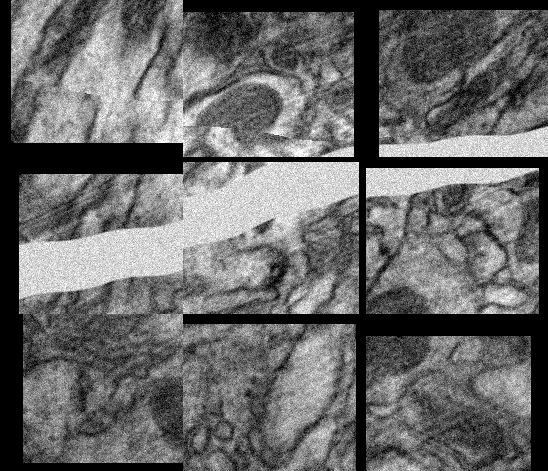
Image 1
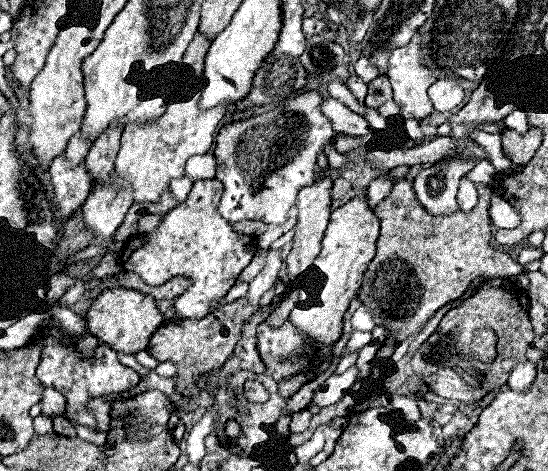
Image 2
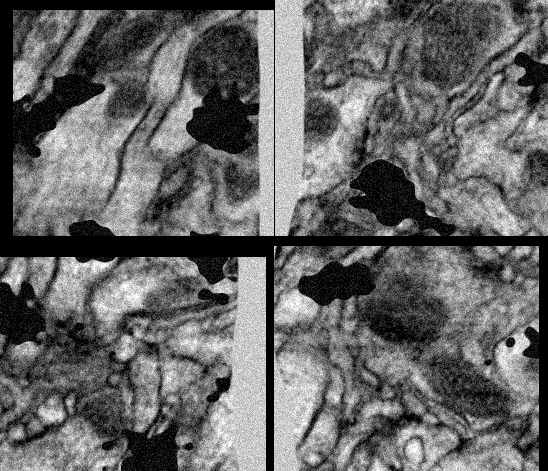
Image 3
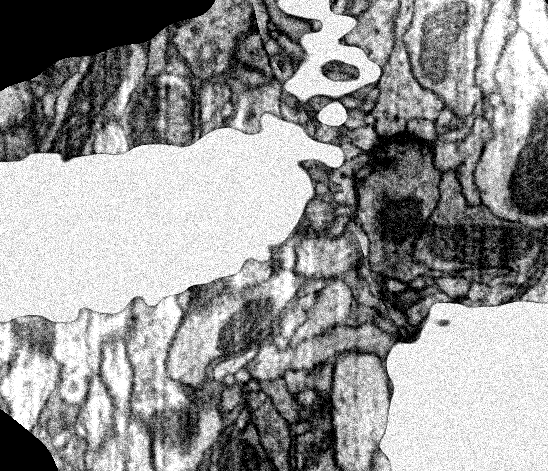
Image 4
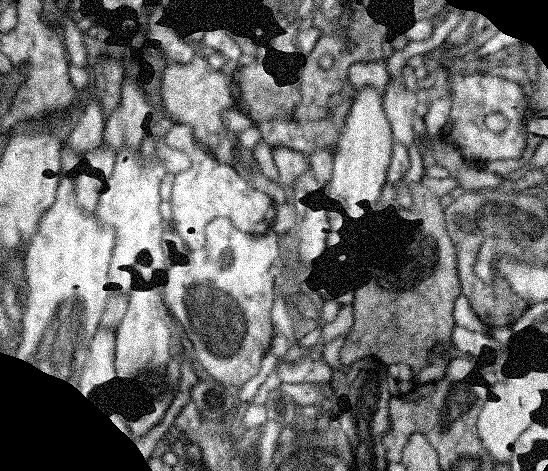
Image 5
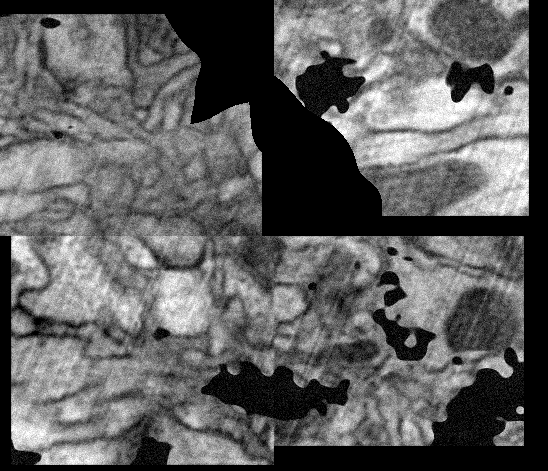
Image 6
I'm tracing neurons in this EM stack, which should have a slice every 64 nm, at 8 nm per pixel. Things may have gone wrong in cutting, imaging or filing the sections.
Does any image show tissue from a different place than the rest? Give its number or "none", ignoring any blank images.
none

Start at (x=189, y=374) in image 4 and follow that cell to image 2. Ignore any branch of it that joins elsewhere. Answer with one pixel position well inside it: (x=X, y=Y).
(x=123, y=318)

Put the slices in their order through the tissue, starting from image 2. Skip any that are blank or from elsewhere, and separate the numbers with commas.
2, 6, 5, 1, 3, 4

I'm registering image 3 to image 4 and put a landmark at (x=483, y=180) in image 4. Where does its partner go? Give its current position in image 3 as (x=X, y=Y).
(x=512, y=330)

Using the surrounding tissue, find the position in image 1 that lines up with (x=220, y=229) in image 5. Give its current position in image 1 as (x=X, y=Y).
(x=242, y=240)

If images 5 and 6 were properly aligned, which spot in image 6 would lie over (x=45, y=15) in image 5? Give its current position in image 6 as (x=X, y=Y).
(x=251, y=453)

